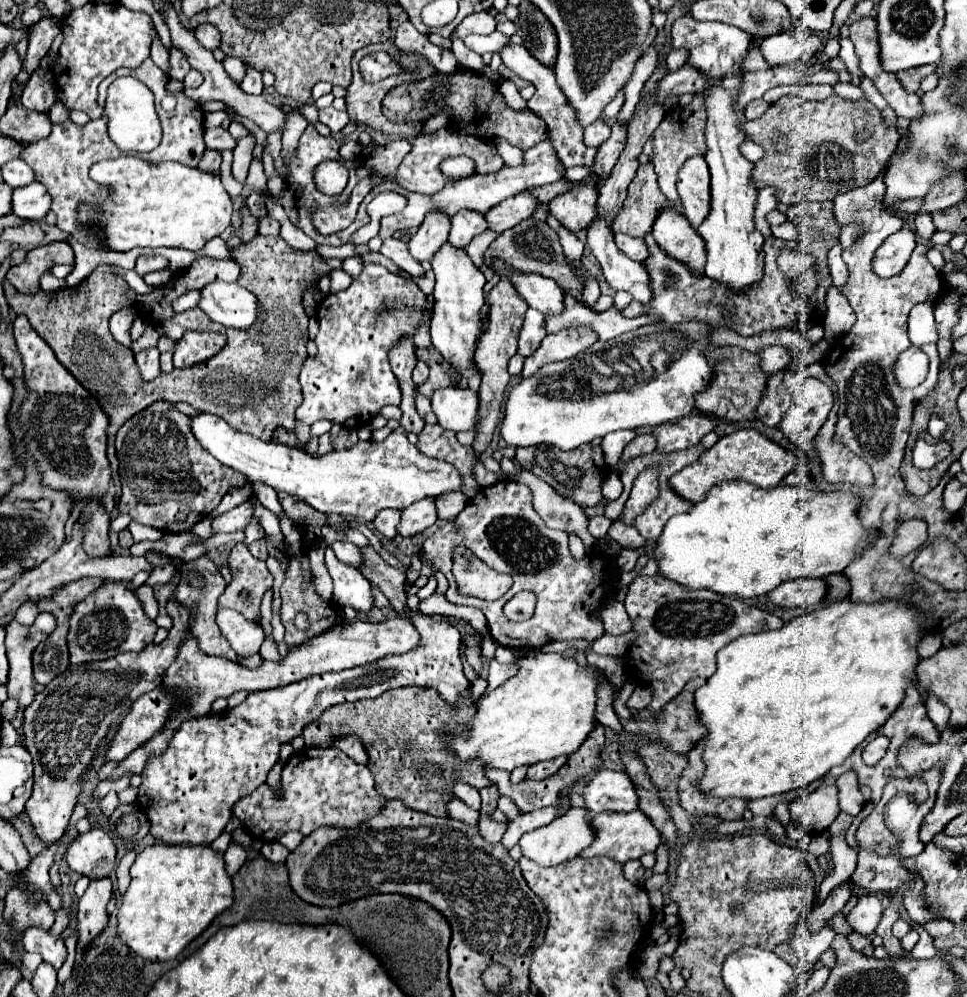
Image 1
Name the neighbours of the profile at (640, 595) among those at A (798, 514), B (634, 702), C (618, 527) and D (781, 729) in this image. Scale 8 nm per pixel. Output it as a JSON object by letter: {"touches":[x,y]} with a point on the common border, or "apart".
{"A":{"touches":[694,590]},"B":{"touches":[651,697]},"C":"apart","D":{"touches":[736,639]}}

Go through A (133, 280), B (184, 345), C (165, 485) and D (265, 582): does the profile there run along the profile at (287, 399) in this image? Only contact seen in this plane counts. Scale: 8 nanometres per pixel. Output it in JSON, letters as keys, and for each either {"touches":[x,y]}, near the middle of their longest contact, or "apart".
{"A":{"touches":[123,279]},"B":{"touches":[223,346]},"C":{"touches":[141,410]},"D":"apart"}

